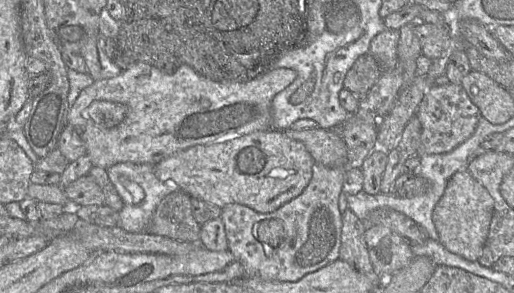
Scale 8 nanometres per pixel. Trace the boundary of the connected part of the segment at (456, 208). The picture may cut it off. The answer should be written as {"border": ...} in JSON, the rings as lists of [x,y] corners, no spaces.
{"border":[[[467,170],[456,172],[449,179],[432,213],[432,220],[439,235],[438,241],[450,252],[468,261],[478,261],[488,236],[493,212],[494,199],[487,189]]]}

